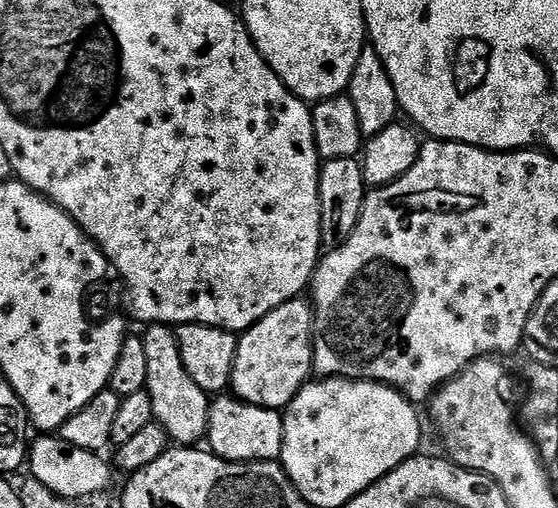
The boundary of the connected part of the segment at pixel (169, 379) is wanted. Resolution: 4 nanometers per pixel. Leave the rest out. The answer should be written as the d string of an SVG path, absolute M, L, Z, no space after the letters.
M151 324L144 329L141 341L147 354L147 382L145 391L151 398L153 419L177 446L197 446L209 431L210 393L205 392L187 374L179 354L176 331L168 324Z

